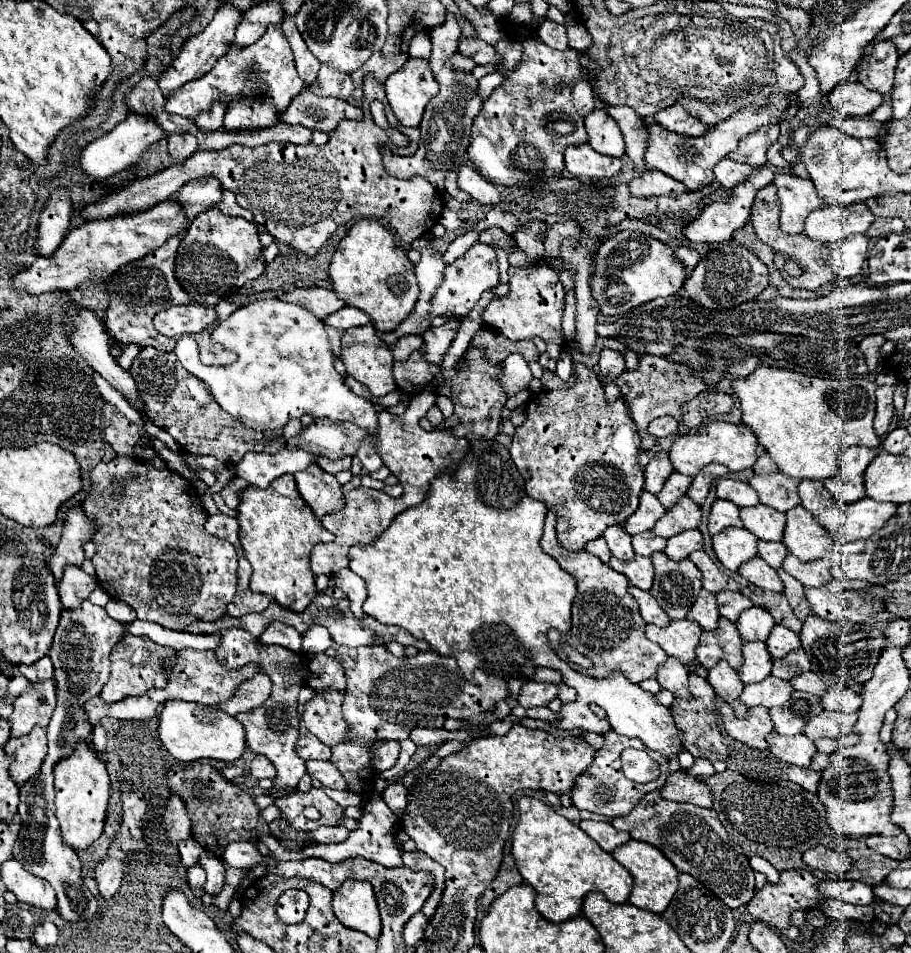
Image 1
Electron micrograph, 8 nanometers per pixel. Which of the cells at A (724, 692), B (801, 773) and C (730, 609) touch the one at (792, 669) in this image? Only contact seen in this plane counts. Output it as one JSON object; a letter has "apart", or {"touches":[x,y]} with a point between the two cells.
{"A":"apart","B":"apart","C":"apart"}

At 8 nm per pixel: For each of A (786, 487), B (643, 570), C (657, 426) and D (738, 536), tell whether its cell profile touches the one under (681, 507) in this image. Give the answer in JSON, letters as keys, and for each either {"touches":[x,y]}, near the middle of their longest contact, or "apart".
{"A":"apart","B":"apart","C":"apart","D":"apart"}

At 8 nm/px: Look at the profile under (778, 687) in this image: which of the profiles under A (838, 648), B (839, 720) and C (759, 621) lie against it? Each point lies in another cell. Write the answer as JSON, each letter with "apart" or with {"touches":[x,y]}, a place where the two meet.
{"A":"apart","B":"apart","C":"apart"}

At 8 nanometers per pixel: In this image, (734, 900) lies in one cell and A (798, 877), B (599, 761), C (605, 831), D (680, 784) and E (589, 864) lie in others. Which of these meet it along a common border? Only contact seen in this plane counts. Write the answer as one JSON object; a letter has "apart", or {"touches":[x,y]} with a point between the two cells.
{"A":{"touches":[751,898]},"B":{"touches":[636,803]},"C":{"touches":[620,829]},"D":{"touches":[683,801]},"E":"apart"}

